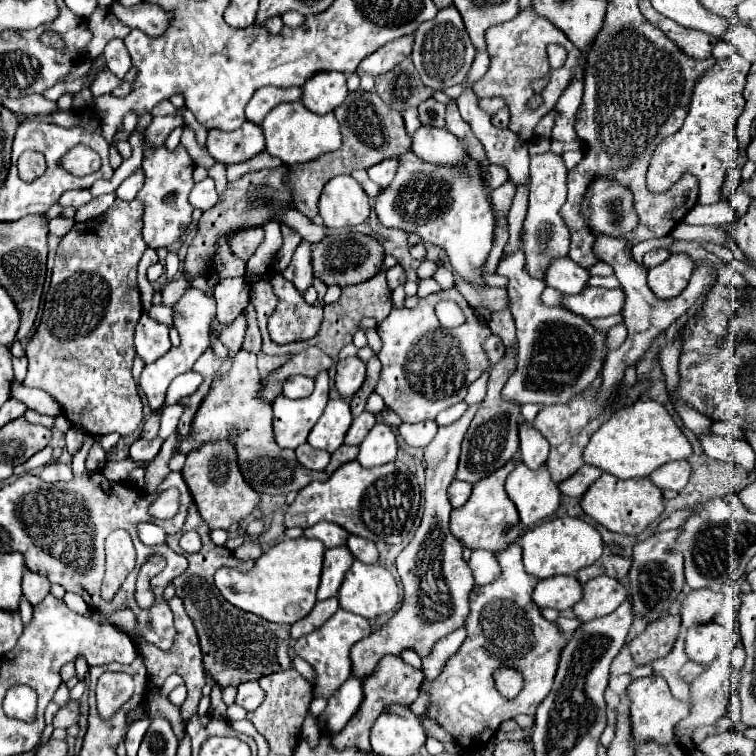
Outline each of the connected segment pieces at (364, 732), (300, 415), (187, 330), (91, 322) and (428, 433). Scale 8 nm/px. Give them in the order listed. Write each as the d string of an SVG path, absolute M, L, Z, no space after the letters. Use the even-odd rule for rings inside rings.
M384 655L376 669L362 681L362 689L364 689L364 699L362 705L358 707L358 711L354 713L354 717L346 723L346 729L342 729L338 735L332 737L332 745L334 749L346 749L346 747L358 747L362 751L368 751L368 733L372 723L376 721L376 717L382 713L382 709L386 705L392 703L400 703L400 705L412 705L420 693L420 683L424 679L424 673L410 667L408 663L404 663L398 655Z
M328 371L316 375L316 387L312 395L302 399L288 399L280 395L272 403L274 411L274 439L280 447L300 447L306 443L306 437L318 417L322 415L328 401Z
M192 287L190 291L184 293L184 297L178 301L178 305L174 305L174 309L178 311L178 317L176 317L174 323L176 323L176 329L180 333L180 345L172 347L158 361L146 365L144 371L142 371L142 375L140 375L140 387L146 393L146 399L148 399L148 405L150 405L152 411L160 409L160 405L164 403L166 391L168 391L170 383L174 381L174 377L192 371L192 365L196 363L196 359L210 347L208 329L210 329L212 319L216 317L216 301L210 299L210 297L206 297L200 289Z
M116 199L106 213L96 219L76 223L62 237L52 269L50 289L44 301L42 321L26 347L30 365L22 385L38 387L52 395L62 405L68 421L90 435L106 435L114 431L120 435L130 435L142 423L142 400L132 379L132 361L136 357L134 329L142 317L136 267L148 249L146 241L142 239L142 213L144 205L138 199Z
M422 421L422 423L416 423L416 425L410 425L410 423L402 423L398 433L402 435L402 439L412 445L412 447L426 447L434 435L436 435L436 421Z

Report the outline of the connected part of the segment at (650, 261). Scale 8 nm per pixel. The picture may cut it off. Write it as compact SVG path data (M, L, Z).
M652 249L652 251L648 251L648 253L644 255L644 265L650 269L650 267L654 267L654 265L666 261L668 255L670 255L668 249Z

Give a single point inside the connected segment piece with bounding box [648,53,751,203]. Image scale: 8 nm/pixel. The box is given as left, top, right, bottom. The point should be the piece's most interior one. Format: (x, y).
(706, 146)

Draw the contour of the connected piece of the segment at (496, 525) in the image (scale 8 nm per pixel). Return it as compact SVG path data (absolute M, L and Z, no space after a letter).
M510 461L510 465L502 467L498 473L492 473L490 477L474 483L472 489L472 497L466 501L466 505L452 509L452 517L450 517L450 531L452 535L468 549L486 549L492 553L500 553L504 551L508 545L512 545L514 541L518 541L520 537L520 517L518 511L514 509L510 497L504 491L504 481L508 477L508 473L514 469L514 461Z

